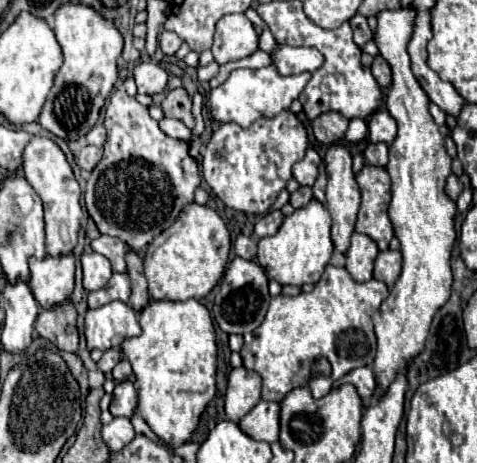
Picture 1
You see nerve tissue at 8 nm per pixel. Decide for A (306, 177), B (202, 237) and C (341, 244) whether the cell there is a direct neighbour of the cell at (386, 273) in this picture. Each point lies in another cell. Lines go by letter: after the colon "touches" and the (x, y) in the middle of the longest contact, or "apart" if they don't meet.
A: apart
B: apart
C: apart

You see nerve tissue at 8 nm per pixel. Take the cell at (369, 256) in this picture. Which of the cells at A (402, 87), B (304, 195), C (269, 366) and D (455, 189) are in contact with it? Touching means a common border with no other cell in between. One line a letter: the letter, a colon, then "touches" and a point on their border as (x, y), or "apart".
A: apart
B: apart
C: touches (352, 276)
D: apart

